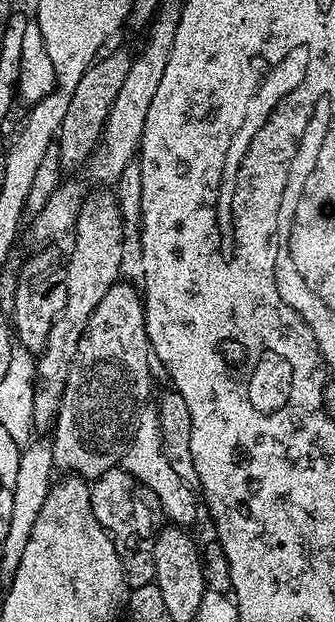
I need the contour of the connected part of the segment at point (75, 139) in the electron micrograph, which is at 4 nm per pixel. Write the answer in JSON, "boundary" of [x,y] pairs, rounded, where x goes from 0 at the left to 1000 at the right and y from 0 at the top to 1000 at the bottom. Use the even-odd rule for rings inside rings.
{"boundary":[[[328,82],[272,103],[272,109],[242,124],[242,130],[230,130],[218,156],[206,156],[206,175],[194,175],[194,188],[182,195],[170,219],[179,277],[251,273],[260,257],[284,244],[296,222],[307,217],[307,203],[325,188],[325,175],[337,175],[337,162],[349,162],[361,130],[373,130],[373,122],[385,117],[394,84]]]}

